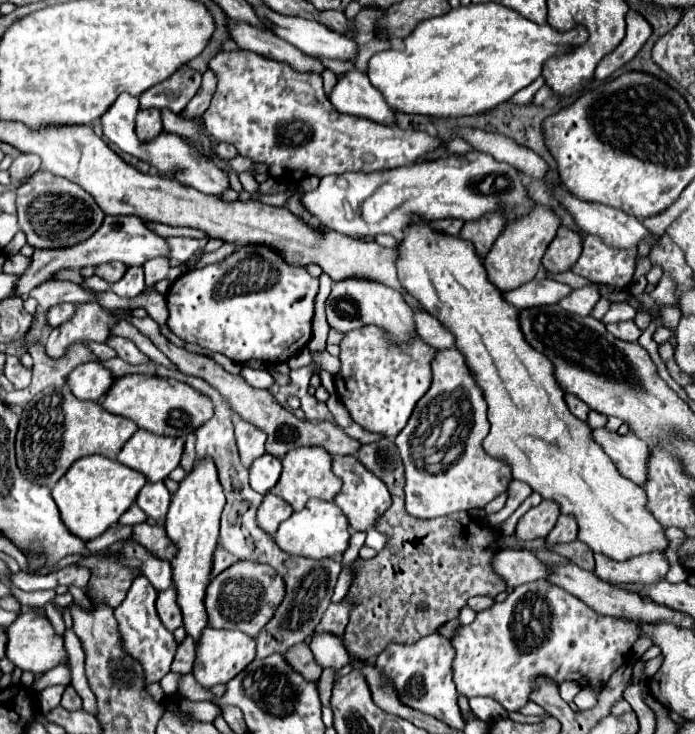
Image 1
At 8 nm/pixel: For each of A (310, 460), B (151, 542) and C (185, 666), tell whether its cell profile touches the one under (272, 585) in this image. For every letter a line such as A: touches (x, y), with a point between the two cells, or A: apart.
A: apart
B: apart
C: apart

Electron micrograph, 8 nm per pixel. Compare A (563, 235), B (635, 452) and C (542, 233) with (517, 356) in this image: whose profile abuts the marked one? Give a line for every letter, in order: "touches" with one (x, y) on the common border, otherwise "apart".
A: apart
B: touches (613, 462)
C: touches (489, 279)

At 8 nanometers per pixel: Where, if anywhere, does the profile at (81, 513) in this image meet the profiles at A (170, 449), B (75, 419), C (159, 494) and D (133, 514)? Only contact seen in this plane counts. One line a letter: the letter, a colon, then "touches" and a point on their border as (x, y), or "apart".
A: touches (133, 469)
B: touches (80, 459)
C: touches (139, 491)
D: touches (125, 511)

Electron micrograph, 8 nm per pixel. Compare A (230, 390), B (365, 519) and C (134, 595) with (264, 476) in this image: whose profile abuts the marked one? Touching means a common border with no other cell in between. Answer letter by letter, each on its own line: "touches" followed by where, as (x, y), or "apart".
A: touches (273, 455)
B: apart
C: apart

